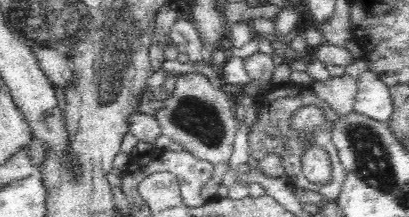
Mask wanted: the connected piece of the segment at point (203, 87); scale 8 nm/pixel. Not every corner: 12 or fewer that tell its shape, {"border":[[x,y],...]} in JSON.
{"border":[[201,73],[177,77],[155,115],[196,159],[233,152],[232,100]]}

